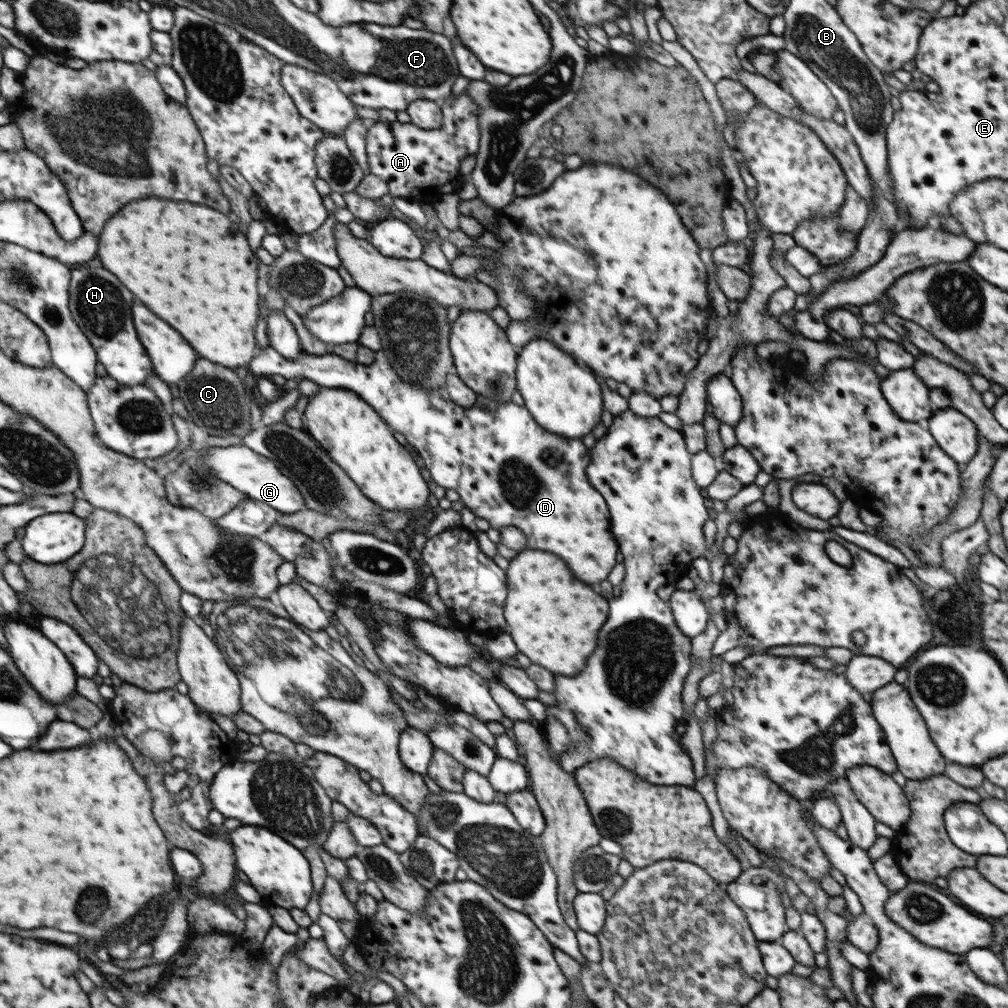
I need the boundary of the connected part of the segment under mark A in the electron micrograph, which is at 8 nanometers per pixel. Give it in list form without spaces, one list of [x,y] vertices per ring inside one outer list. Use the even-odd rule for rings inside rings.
[[[466,94],[458,97],[448,97],[440,101],[445,107],[443,122],[440,128],[424,130],[415,124],[394,122],[372,123],[367,129],[366,153],[370,173],[380,177],[389,184],[388,190],[392,197],[414,198],[419,202],[435,203],[444,198],[445,193],[457,194],[466,178],[461,173],[461,162],[479,150],[480,122],[477,117],[479,108]]]

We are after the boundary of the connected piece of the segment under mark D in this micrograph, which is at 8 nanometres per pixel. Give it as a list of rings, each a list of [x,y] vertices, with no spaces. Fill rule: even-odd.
[[[266,347],[260,349],[259,356],[252,360],[251,364],[247,367],[255,375],[261,375],[262,377],[272,378],[274,374],[280,374],[286,379],[302,377],[304,379],[312,380],[320,386],[326,388],[347,388],[348,390],[354,391],[358,396],[361,396],[374,411],[382,417],[382,420],[392,428],[394,432],[403,434],[408,443],[410,443],[416,449],[416,452],[420,455],[420,458],[425,462],[425,468],[431,474],[432,480],[436,482],[438,486],[442,486],[445,490],[456,490],[460,495],[461,501],[465,504],[466,509],[470,509],[476,517],[484,518],[488,520],[490,527],[496,530],[502,530],[505,526],[515,526],[519,528],[526,537],[525,548],[532,548],[532,550],[548,550],[552,554],[558,554],[564,558],[564,562],[568,564],[568,568],[576,574],[576,578],[580,578],[582,582],[586,584],[594,584],[594,582],[602,582],[608,578],[608,574],[614,568],[616,564],[616,556],[618,556],[619,546],[617,545],[617,540],[614,538],[612,532],[611,518],[609,513],[608,505],[606,504],[605,498],[592,486],[592,483],[588,480],[586,469],[591,462],[591,449],[587,448],[584,443],[582,443],[581,438],[566,438],[565,436],[560,436],[559,434],[554,434],[549,430],[546,430],[543,426],[540,426],[534,418],[530,415],[530,412],[525,406],[516,405],[513,401],[510,402],[496,402],[492,398],[484,398],[479,396],[476,402],[464,408],[455,405],[452,401],[448,401],[438,393],[438,389],[434,388],[422,388],[421,386],[416,386],[411,384],[411,382],[404,382],[398,375],[397,372],[389,364],[389,360],[382,356],[383,352],[380,350],[376,352],[376,358],[374,362],[369,365],[363,365],[358,362],[352,362],[346,360],[345,358],[336,356],[333,352],[322,356],[312,356],[306,352],[301,351],[296,358],[288,360],[284,358],[281,354],[278,354],[272,347]]]

